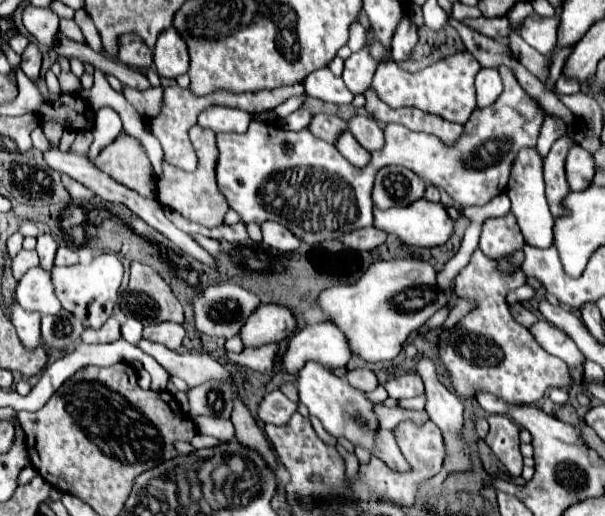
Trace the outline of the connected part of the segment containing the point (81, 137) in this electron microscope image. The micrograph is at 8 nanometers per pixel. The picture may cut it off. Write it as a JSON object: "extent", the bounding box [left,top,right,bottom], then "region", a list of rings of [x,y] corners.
{"extent":[70,131,92,153],"region":[[[78,131],[70,149],[74,153],[86,153],[90,149],[90,145],[92,145],[92,133],[90,131]]]}

